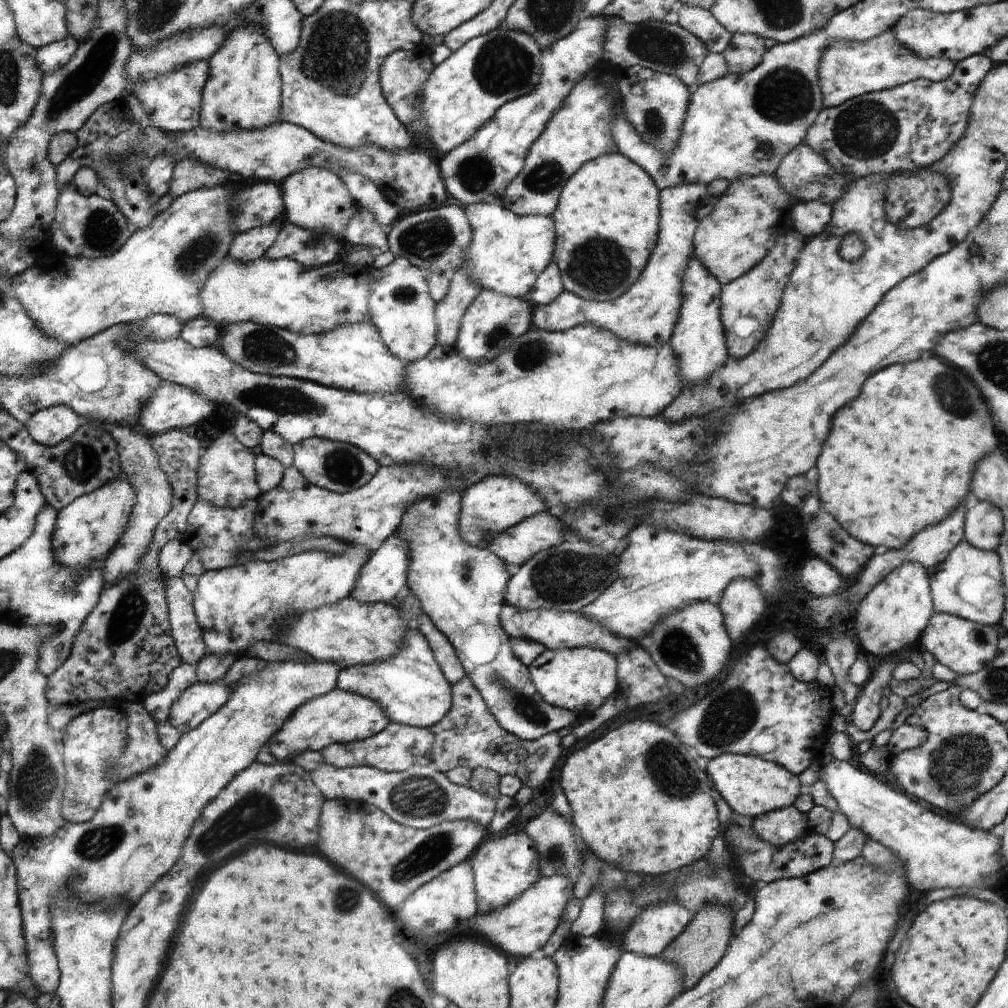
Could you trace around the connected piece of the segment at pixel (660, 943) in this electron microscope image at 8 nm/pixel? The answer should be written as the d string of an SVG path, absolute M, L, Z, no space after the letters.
M663 901L655 905L648 905L629 926L625 934L623 951L647 957L660 957L664 948L683 932L693 917L685 906L676 901Z

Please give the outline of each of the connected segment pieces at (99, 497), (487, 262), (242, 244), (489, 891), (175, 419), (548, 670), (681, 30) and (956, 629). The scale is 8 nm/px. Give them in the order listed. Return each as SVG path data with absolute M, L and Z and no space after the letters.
M120 473L102 488L87 495L79 496L68 507L57 512L53 552L56 560L75 571L78 567L87 567L97 561L106 560L110 552L119 544L127 524L130 523L138 494L132 488L126 473Z
M474 203L466 208L474 238L460 269L468 271L483 285L483 289L528 298L539 274L553 261L556 242L553 218L548 215L520 215L494 203Z
M274 221L262 227L254 227L235 236L228 256L242 261L243 264L255 261L267 254L278 236L279 227Z
M514 832L495 839L484 838L479 848L469 860L474 868L476 896L478 897L478 914L500 911L512 903L528 887L534 886L541 877L536 863L537 848L535 842L524 832Z
M162 381L160 388L151 396L141 412L138 429L148 436L159 435L164 431L192 426L196 422L206 420L210 414L214 414L214 403L207 397L202 400L200 393L187 386Z
M572 647L565 649L544 649L539 658L530 664L531 680L544 700L555 707L581 713L584 710L594 712L604 704L604 700L618 691L617 660L613 654L592 647Z
M608 18L607 35L605 36L604 52L602 62L610 67L618 65L623 68L638 65L653 70L655 73L666 73L680 78L688 88L693 88L698 79L698 71L703 60L710 53L704 46L704 43L684 27L677 24L671 24L667 21L646 21L640 24L624 22L621 18Z
M934 613L918 640L918 646L948 666L956 675L967 675L980 670L996 656L997 644L1003 631L998 626L981 625L948 613Z

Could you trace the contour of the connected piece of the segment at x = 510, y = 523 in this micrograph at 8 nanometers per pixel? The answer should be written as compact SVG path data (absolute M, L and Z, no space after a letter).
M506 475L491 476L472 486L463 488L460 534L472 546L486 549L495 536L516 526L521 520L547 510L544 496L540 496L520 479Z

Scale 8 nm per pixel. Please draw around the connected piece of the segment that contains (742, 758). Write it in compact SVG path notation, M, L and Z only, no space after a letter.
M726 753L717 756L708 763L706 773L714 783L714 791L724 797L733 811L753 819L770 811L793 807L804 791L799 776L775 762L752 755Z

